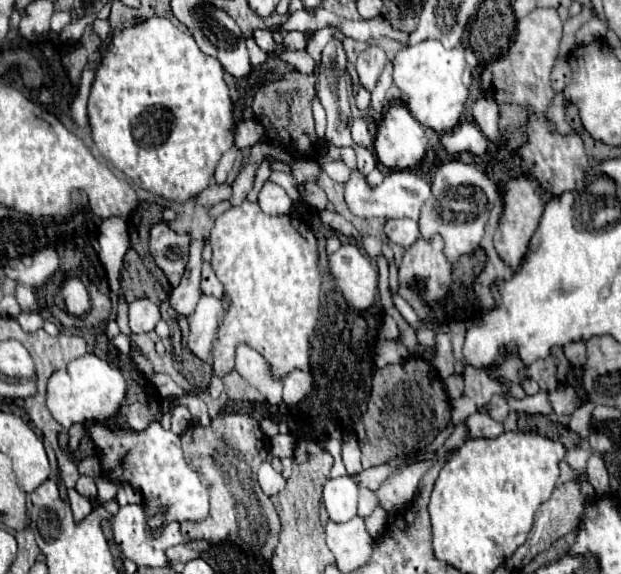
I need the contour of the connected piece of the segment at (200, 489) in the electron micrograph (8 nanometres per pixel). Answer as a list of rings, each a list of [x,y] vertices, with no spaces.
[[[91,423],[89,433],[99,449],[99,457],[103,459],[103,475],[113,481],[129,483],[141,491],[143,509],[147,515],[155,513],[161,505],[167,507],[163,525],[171,523],[171,519],[201,521],[209,515],[207,489],[203,487],[199,473],[187,465],[179,435],[165,431],[159,423],[151,423],[145,431],[109,429],[101,423]]]

